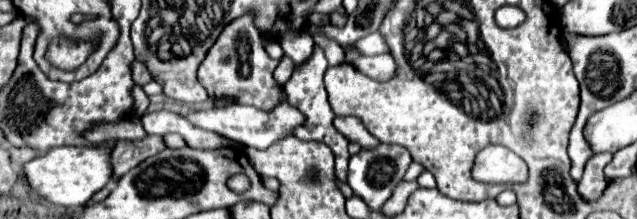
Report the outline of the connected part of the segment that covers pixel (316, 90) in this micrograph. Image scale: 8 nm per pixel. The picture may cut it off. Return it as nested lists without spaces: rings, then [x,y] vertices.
[[[316,48],[312,60],[308,60],[308,64],[302,64],[300,68],[294,70],[292,78],[284,84],[284,92],[286,92],[286,100],[306,116],[306,124],[296,128],[294,136],[300,138],[300,140],[318,140],[318,142],[324,142],[326,146],[330,146],[330,150],[336,156],[336,178],[340,182],[346,182],[348,158],[350,158],[350,154],[348,154],[348,140],[332,124],[334,112],[332,112],[330,104],[328,104],[328,96],[326,96],[326,90],[324,90],[324,84],[322,84],[322,76],[324,76],[326,68],[328,68],[326,56],[324,56],[324,52],[320,48]]]

